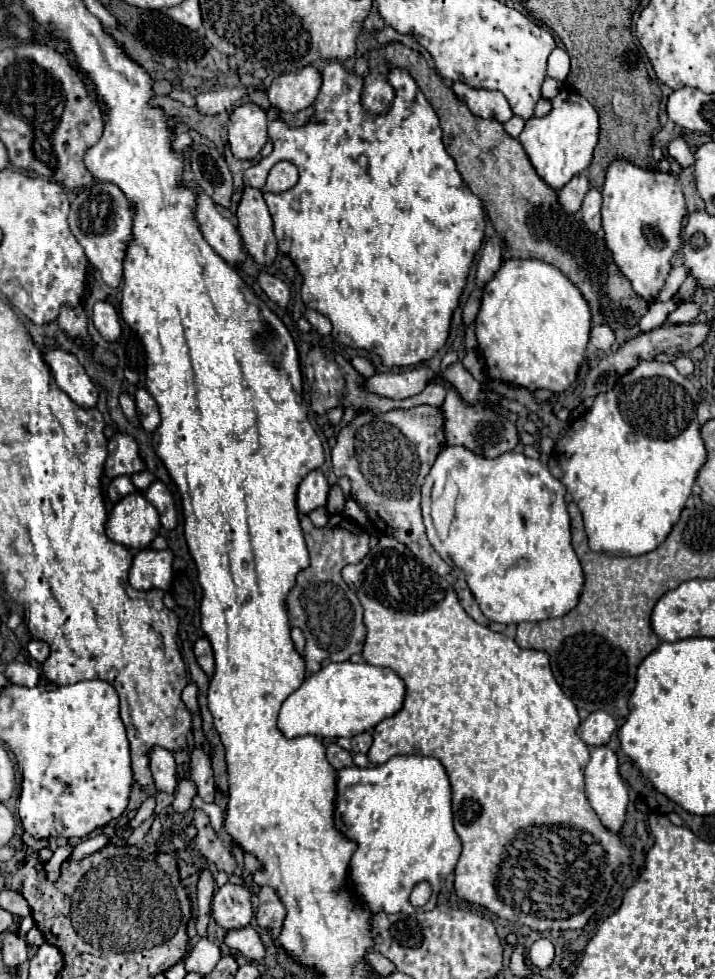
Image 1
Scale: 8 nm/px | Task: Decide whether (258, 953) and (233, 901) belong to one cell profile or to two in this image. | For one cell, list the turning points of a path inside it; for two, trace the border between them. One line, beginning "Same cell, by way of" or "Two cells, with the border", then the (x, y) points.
Two cells, with the border (225, 931), (231, 929), (240, 929), (246, 927), (247, 925), (253, 924)

